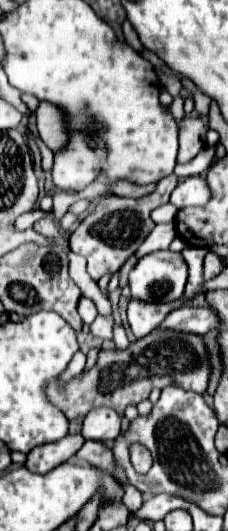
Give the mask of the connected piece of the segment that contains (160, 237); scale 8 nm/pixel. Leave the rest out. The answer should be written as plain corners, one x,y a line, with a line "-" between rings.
166,223
166,225
156,225
152,229
152,233
148,235
148,239
144,239
144,243
138,247
136,251
136,259
142,259
144,255
158,251
158,249
168,249
168,245
172,243
172,239
176,237
176,229
174,223

